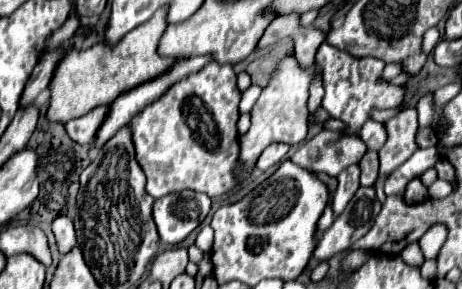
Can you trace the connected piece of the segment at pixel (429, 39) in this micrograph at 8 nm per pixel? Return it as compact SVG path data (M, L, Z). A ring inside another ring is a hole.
M430 28L430 30L424 34L424 52L430 54L432 48L434 48L438 42L440 42L440 32L438 32L438 28Z

